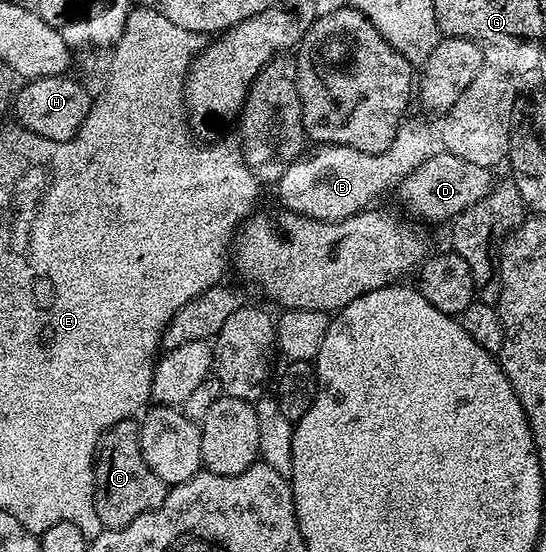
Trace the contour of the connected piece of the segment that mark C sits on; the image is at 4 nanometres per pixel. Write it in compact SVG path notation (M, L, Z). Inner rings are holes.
M131 419L116 423L98 443L98 451L94 458L94 502L96 515L100 515L103 529L123 529L149 509L159 509L164 503L168 487L144 463L144 455L140 451L137 420Z

